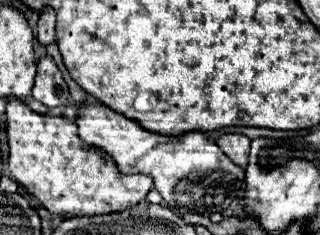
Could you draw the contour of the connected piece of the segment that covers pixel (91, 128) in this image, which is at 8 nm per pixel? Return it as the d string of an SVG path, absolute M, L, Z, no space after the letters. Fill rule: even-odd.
M86 104L80 108L80 116L76 118L80 130L80 138L94 148L104 150L112 160L118 164L118 170L122 174L146 174L154 180L154 188L162 194L162 198L168 202L168 206L176 212L182 214L184 210L190 212L222 212L230 206L230 202L238 196L242 182L244 182L244 168L236 166L218 146L216 142L208 140L202 132L188 132L180 136L166 136L166 134L156 134L150 130L140 128L136 120L130 120L110 108L98 108L92 104Z

